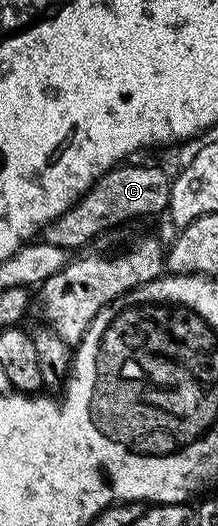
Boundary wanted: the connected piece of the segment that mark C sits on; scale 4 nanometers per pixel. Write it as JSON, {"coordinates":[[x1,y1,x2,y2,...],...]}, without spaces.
{"coordinates":[[122,163,116,169,108,169,66,213,45,226,43,239,47,243,55,243,55,247,76,251,88,241,95,240,100,233,105,233,132,217,164,214,169,207,173,186,170,174,165,174,157,165,133,164]]}

